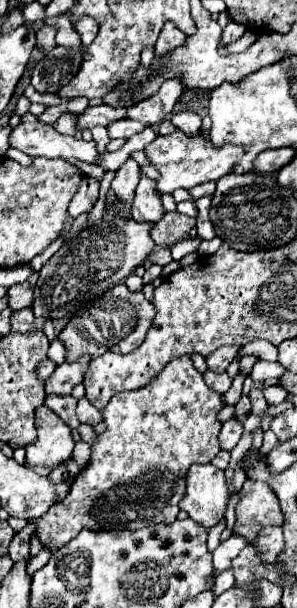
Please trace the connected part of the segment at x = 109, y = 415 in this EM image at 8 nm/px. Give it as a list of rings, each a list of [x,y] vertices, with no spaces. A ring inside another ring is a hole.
[[[189,355],[173,357],[159,375],[147,385],[135,391],[121,391],[101,409],[105,431],[97,433],[91,443],[91,457],[71,485],[71,493],[65,503],[53,505],[53,511],[37,519],[29,519],[35,525],[35,535],[45,547],[59,549],[77,537],[83,529],[111,531],[111,529],[143,529],[153,523],[171,523],[177,519],[179,501],[185,497],[187,471],[193,463],[211,463],[221,451],[219,431],[221,421],[217,415],[225,407],[223,395],[213,391],[193,367]]]

